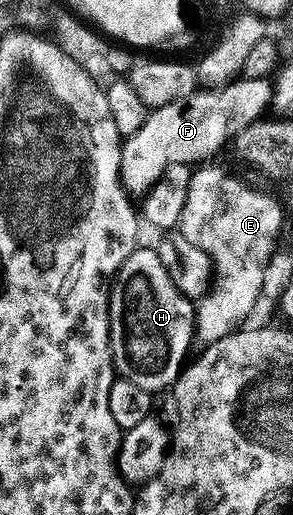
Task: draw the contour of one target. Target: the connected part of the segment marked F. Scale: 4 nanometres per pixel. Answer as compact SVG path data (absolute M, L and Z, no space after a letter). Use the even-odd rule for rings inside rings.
M241 76L229 85L197 88L195 93L151 110L146 123L142 123L138 131L127 134L122 141L120 182L125 191L133 198L143 198L170 167L196 167L215 158L212 156L223 147L227 137L227 141L235 138L269 112L272 87L273 82L267 77Z

